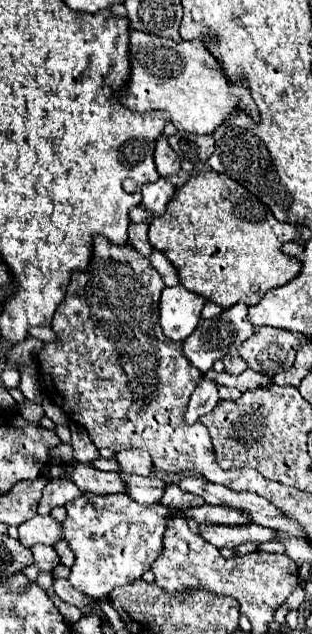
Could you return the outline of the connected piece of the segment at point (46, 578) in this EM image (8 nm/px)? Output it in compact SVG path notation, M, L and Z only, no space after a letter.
M39 573L39 575L37 575L37 585L47 591L47 595L55 601L57 607L63 607L63 601L61 601L61 599L55 595L55 591L53 591L53 575L51 575L51 573Z

